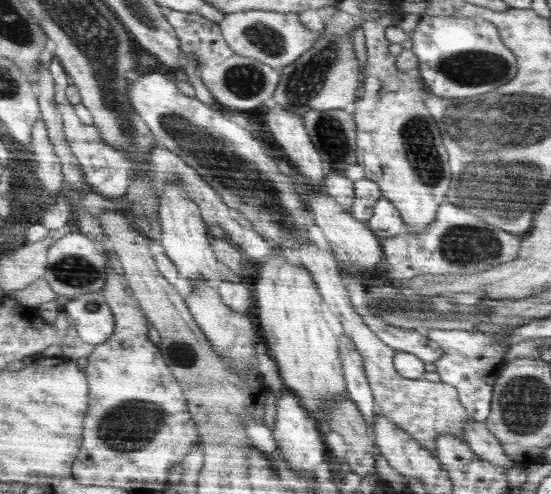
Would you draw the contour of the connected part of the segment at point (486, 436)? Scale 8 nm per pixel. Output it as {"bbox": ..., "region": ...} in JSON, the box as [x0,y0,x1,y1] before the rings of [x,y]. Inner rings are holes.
{"bbox":[462,421,515,470],"region":[[[466,421],[462,439],[481,459],[504,470],[515,466],[509,461],[500,441],[485,427],[484,422]]]}

